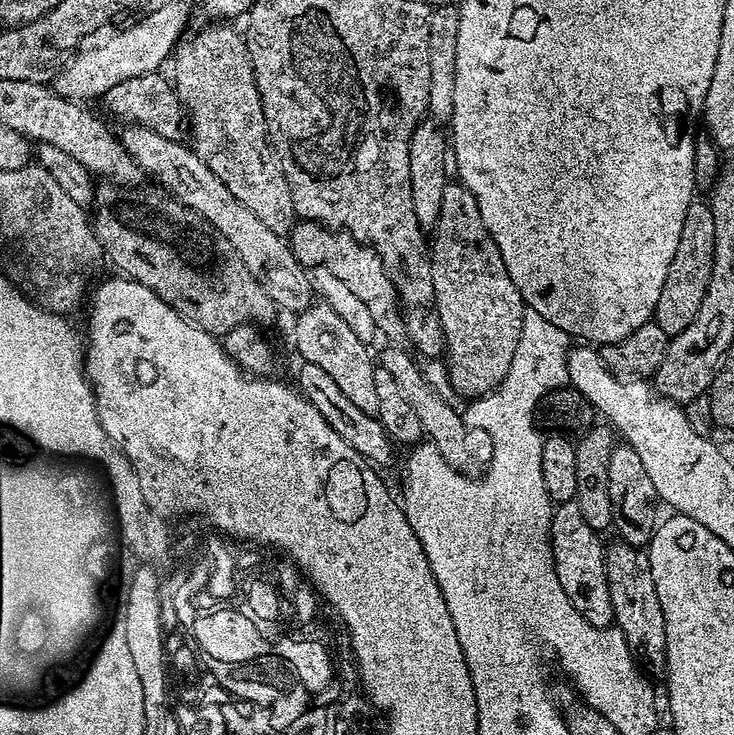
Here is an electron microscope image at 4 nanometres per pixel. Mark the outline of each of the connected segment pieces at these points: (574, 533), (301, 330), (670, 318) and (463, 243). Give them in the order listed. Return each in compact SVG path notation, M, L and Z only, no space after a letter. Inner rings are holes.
M567 500L552 510L552 565L558 574L558 582L562 582L562 590L566 590L566 598L590 622L590 626L611 628L614 621L610 606L610 586L606 582L606 562L604 561L605 541L601 533L586 526L586 518L582 518L582 510L578 510L575 500Z
M313 302L307 309L295 317L296 325L292 328L292 336L296 339L296 352L305 364L320 367L330 379L339 386L342 394L362 410L362 414L375 416L378 410L378 397L374 386L374 356L368 353L369 345L362 338L354 335L354 330L330 310L323 302Z
M700 198L693 199L686 210L686 218L682 218L682 235L678 238L678 250L674 250L674 262L670 262L670 270L666 273L666 282L662 285L662 294L658 298L654 323L666 330L669 338L686 330L694 318L698 318L698 309L702 307L702 298L706 298L710 286L710 274L714 270L714 214L707 203Z
M450 182L444 187L440 216L436 219L436 226L431 229L430 236L434 278L432 300L436 303L436 313L444 335L444 352L446 357L448 356L448 380L460 396L484 396L493 392L510 371L514 346L518 346L518 338L522 334L522 318L526 307L524 299L522 294L518 294L518 286L514 286L510 274L506 274L506 262L502 262L502 254L498 254L498 246L494 238L490 238L490 230L486 230L486 222L482 222L478 202L474 202L474 194L470 194L465 184Z

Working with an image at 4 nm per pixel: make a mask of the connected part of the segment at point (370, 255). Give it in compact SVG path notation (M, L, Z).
M300 220L293 224L290 233L290 245L294 258L311 270L313 268L325 268L330 274L346 282L358 299L370 309L374 317L377 329L388 336L404 336L404 317L400 311L400 298L396 295L396 288L390 282L386 274L384 264L378 258L378 254L367 244L361 244L350 233L343 230L325 228L317 224L315 220Z

